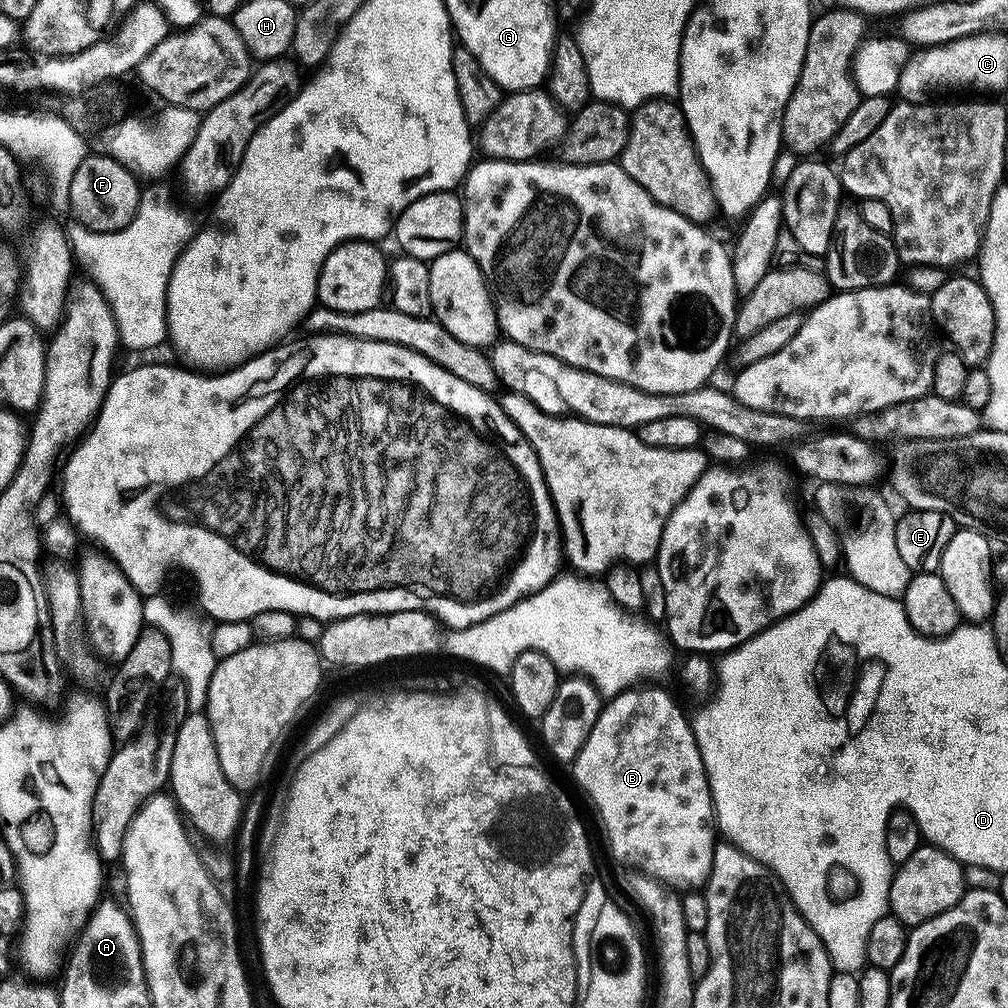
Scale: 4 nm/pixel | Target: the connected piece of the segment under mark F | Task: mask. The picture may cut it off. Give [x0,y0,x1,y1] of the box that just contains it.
[69,154,142,232]

